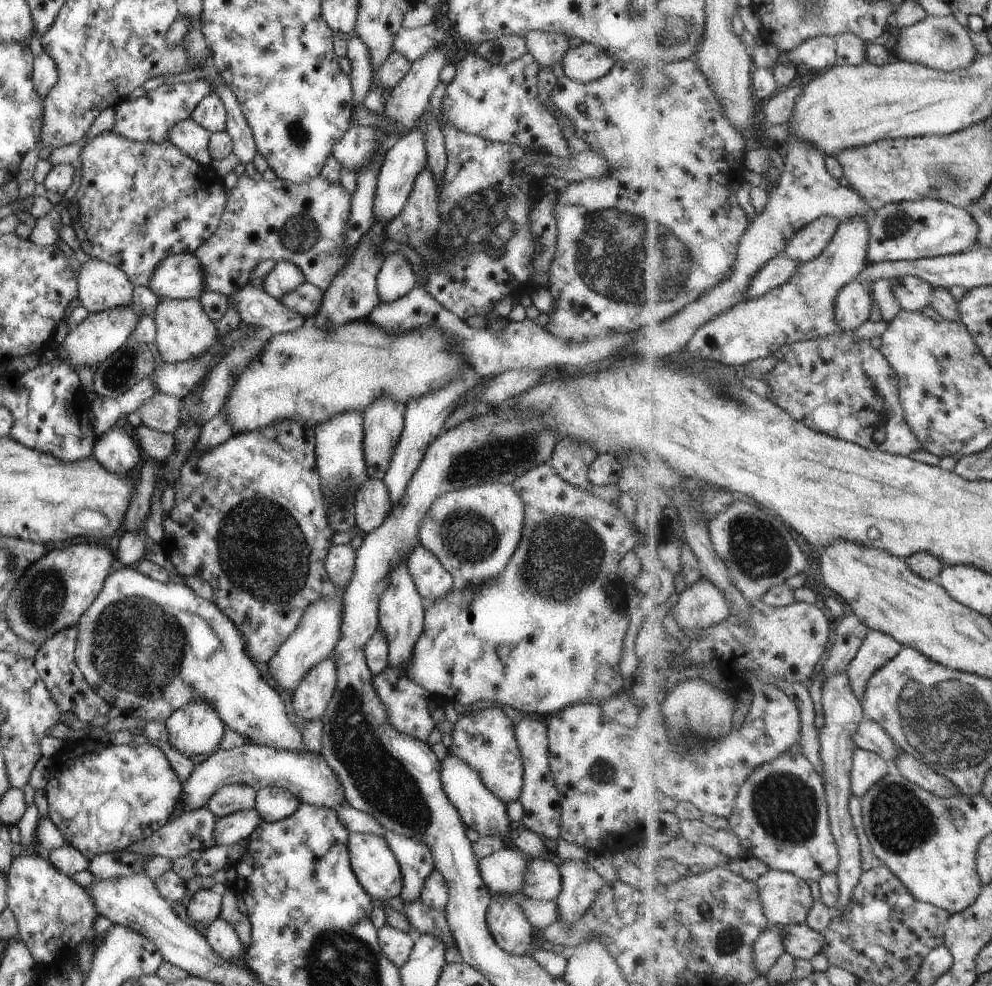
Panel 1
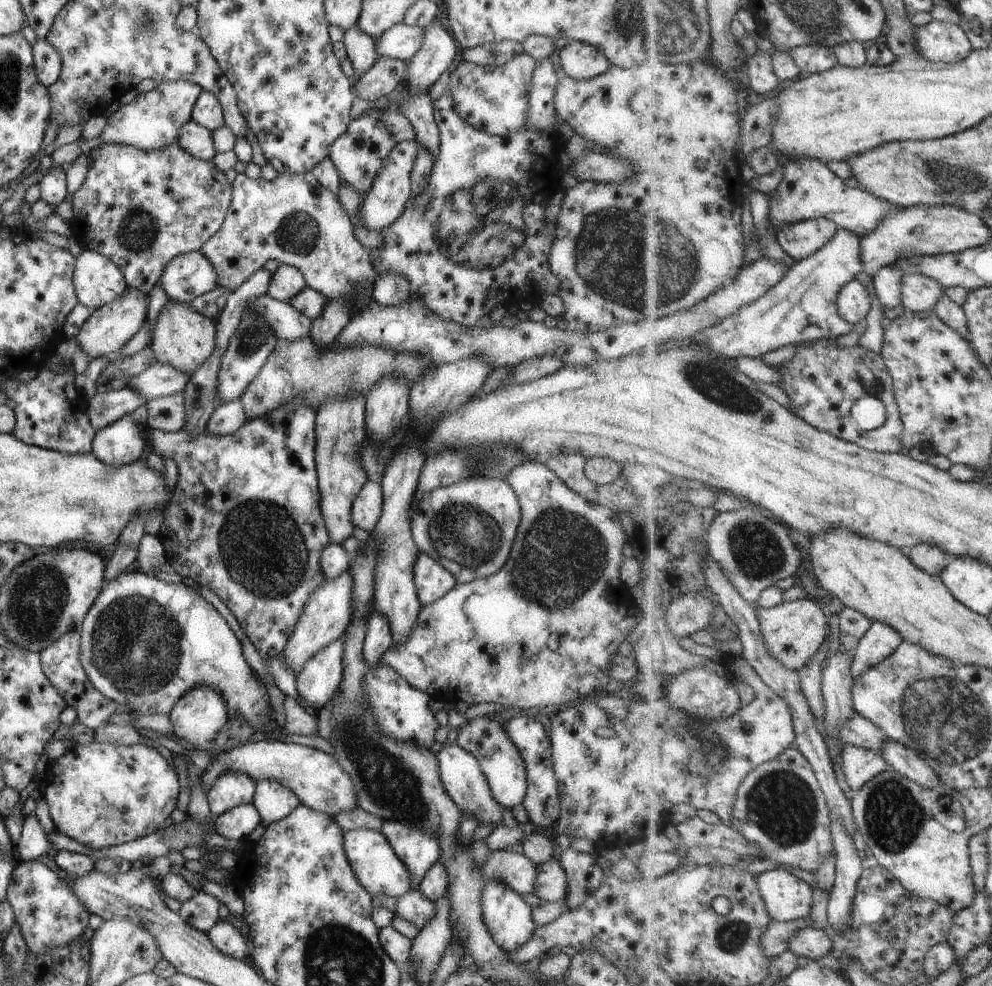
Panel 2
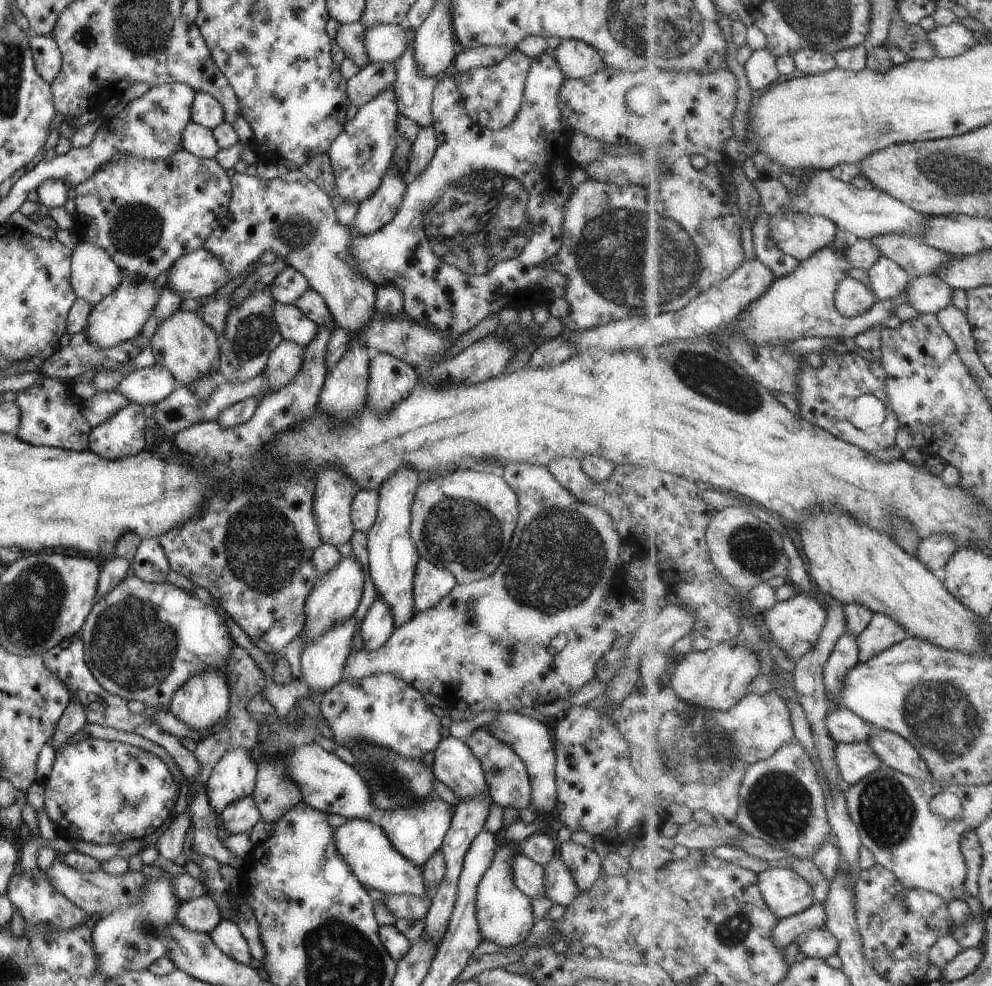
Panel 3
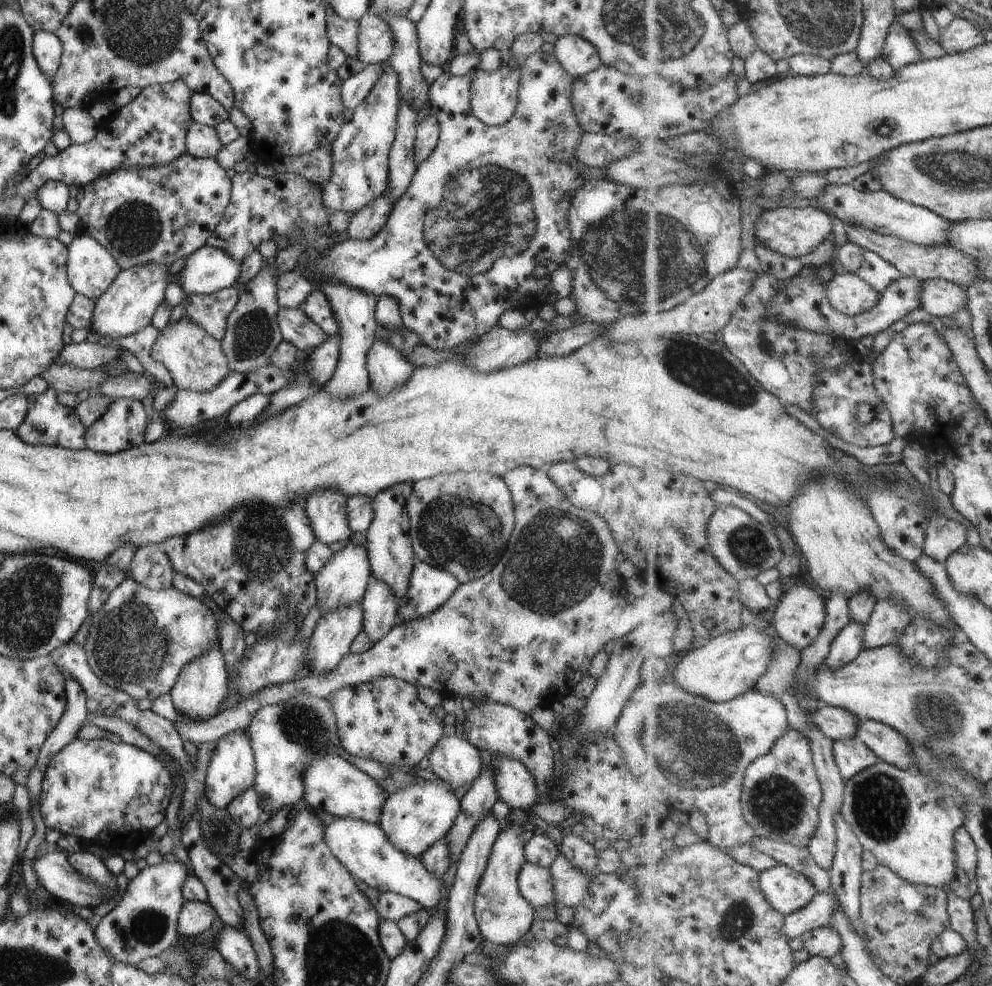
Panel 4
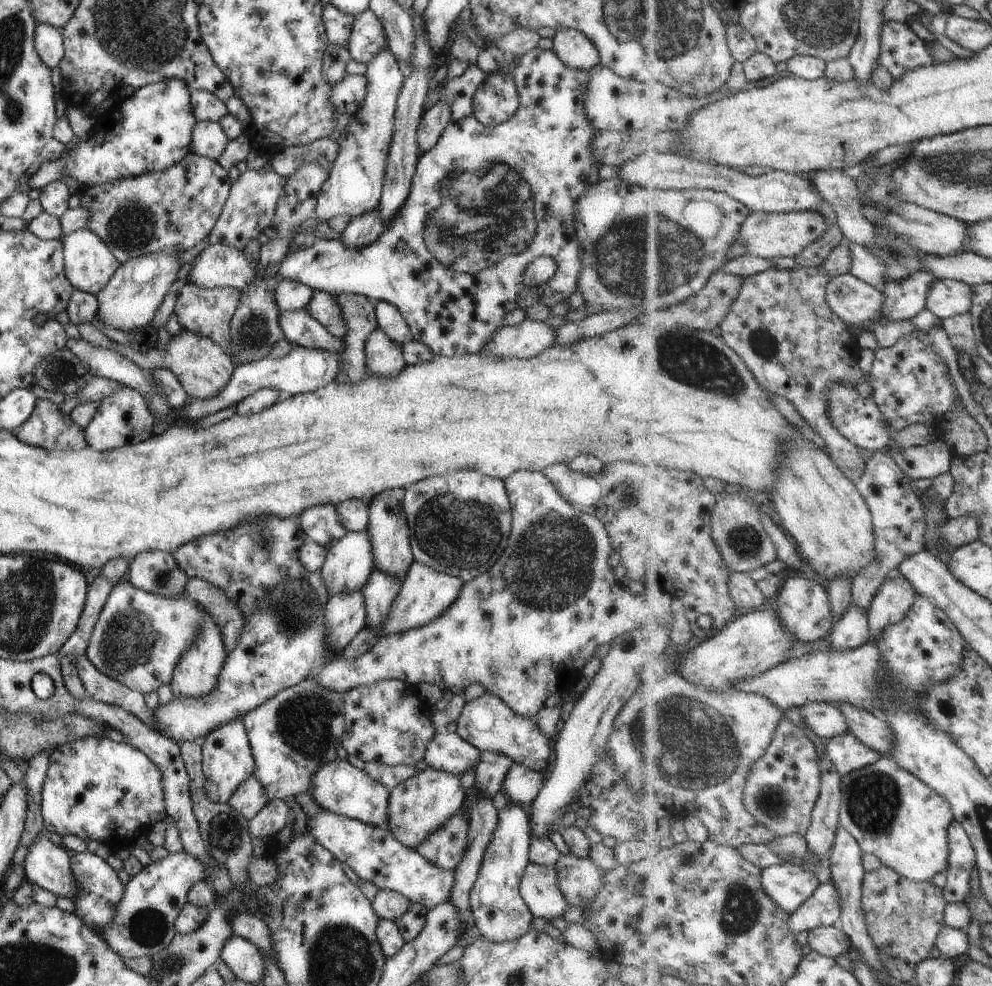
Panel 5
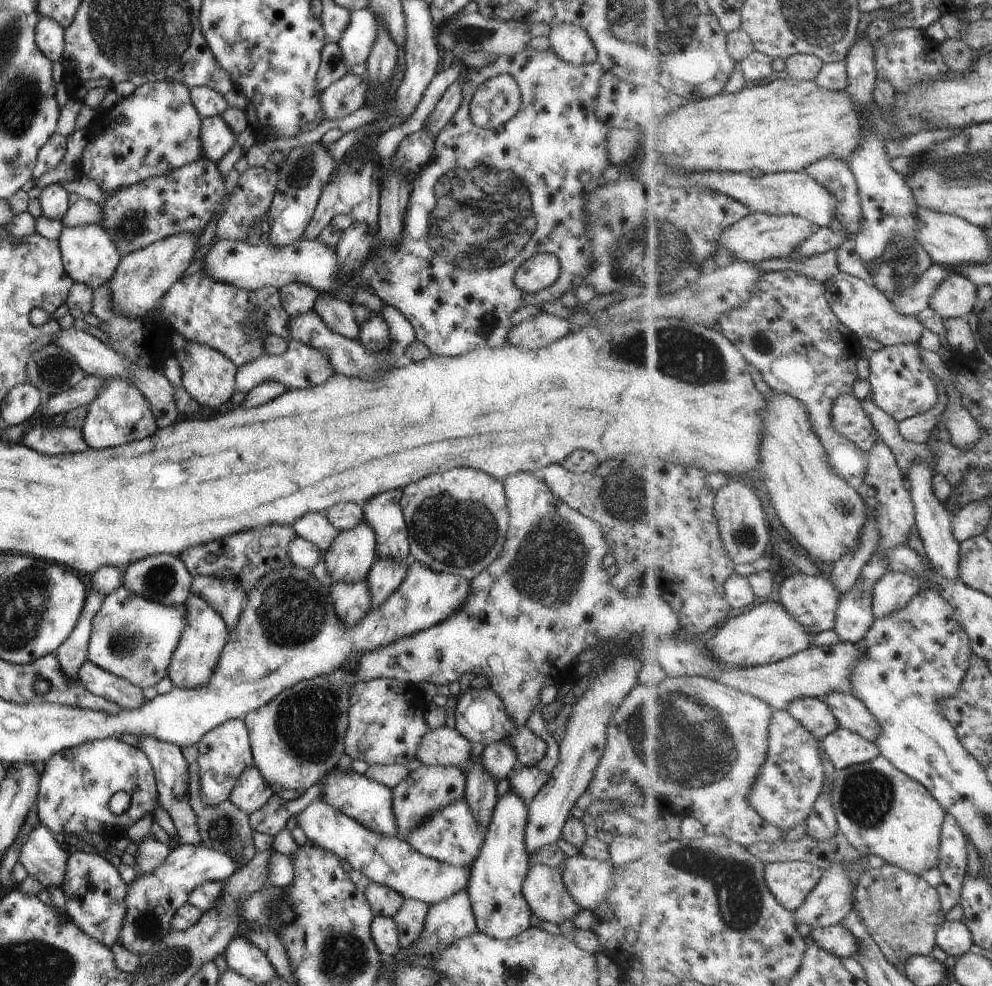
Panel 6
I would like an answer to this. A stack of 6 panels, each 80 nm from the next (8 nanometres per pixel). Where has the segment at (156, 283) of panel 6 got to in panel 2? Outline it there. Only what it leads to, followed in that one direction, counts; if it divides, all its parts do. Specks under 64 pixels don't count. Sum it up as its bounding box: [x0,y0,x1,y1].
[73,286,148,360]

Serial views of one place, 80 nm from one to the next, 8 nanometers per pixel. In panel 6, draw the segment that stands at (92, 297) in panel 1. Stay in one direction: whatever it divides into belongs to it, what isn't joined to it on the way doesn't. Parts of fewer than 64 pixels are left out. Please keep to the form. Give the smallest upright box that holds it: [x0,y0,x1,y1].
[57,225,120,290]

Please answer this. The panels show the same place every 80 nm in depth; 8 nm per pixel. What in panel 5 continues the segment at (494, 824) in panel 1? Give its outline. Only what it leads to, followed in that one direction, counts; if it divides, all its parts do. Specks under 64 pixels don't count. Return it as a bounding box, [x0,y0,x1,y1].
[424,729,480,776]

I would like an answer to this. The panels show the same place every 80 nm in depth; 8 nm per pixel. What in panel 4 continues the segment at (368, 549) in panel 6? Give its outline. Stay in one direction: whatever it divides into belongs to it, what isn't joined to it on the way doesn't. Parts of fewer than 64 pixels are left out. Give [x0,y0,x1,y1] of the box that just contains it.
[314,539,372,616]

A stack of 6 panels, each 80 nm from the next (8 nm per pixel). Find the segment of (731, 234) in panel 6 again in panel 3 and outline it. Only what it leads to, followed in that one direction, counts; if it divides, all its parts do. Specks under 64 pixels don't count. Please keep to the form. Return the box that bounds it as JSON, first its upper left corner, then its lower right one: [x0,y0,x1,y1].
[771,210,837,262]

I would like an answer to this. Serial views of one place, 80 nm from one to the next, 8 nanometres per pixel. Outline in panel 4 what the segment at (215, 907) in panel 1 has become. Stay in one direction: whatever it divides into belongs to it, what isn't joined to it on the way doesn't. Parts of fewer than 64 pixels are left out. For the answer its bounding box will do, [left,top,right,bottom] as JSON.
[176,901,216,937]

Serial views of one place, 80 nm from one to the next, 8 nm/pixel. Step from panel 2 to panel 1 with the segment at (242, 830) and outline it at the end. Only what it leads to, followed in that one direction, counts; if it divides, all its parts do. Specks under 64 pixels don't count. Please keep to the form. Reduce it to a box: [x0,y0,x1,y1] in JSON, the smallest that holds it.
[212,808,260,847]

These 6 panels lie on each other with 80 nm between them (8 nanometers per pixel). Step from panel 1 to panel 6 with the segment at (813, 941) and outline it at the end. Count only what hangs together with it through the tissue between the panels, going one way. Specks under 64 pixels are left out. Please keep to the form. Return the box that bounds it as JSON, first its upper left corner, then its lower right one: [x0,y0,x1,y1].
[810,924,859,957]

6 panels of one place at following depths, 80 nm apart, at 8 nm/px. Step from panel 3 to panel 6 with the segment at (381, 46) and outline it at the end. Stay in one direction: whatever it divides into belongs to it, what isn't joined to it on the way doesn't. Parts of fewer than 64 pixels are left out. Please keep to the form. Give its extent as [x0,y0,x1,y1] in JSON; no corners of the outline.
[336,9,377,70]

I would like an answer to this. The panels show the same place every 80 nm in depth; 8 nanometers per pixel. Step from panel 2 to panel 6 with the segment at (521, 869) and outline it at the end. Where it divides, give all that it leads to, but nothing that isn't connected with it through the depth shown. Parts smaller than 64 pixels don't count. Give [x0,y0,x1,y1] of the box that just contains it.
[521,863,579,925]

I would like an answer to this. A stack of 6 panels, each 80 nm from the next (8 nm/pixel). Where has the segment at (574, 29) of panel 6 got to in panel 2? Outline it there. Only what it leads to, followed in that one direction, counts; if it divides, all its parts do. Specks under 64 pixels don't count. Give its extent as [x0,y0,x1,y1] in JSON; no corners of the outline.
[559,41,610,80]

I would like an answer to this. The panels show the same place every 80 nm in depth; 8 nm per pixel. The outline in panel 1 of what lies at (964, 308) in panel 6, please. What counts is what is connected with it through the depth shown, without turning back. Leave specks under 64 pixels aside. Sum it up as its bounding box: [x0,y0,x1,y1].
[890,277,932,312]

